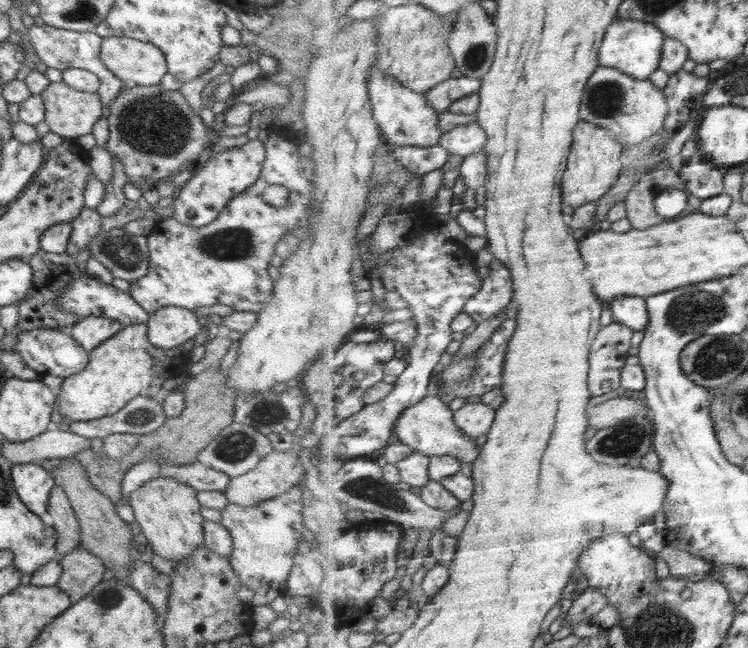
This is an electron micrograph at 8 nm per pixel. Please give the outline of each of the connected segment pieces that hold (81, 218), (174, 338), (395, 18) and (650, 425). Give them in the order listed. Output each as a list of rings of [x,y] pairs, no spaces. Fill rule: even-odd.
[[[86,206],[71,220],[72,232],[65,252],[75,255],[87,248],[87,244],[101,231],[101,214]]]
[[[163,306],[149,313],[149,320],[145,322],[148,329],[151,346],[164,351],[170,351],[178,347],[189,345],[188,340],[194,339],[194,336],[200,332],[201,325],[193,311],[179,306]]]
[[[419,3],[390,7],[388,12],[382,16],[382,24],[378,26],[378,31],[380,31],[380,58],[377,66],[391,74],[392,77],[398,77],[404,86],[424,94],[429,93],[438,85],[449,81],[452,78],[452,72],[456,70],[457,59],[453,55],[449,40],[454,30],[457,29],[458,20],[459,14],[443,17],[438,12],[434,12],[434,10],[430,10],[430,8]]]
[[[636,415],[617,426],[600,430],[587,447],[594,458],[607,465],[637,465],[654,450],[657,427],[653,416]]]

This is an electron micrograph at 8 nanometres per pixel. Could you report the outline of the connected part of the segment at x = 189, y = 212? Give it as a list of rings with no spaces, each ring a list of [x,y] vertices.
[[[255,139],[249,140],[238,148],[224,150],[220,154],[212,156],[210,160],[195,166],[196,174],[177,189],[172,205],[172,217],[178,222],[195,229],[210,224],[215,218],[218,218],[231,198],[234,198],[236,194],[240,194],[258,180],[264,160],[264,143]]]

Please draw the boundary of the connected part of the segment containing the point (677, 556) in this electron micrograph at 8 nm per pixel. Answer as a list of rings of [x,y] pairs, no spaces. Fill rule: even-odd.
[[[667,546],[661,553],[654,555],[667,562],[671,576],[689,578],[693,581],[701,581],[712,576],[717,568],[713,561],[676,547]]]

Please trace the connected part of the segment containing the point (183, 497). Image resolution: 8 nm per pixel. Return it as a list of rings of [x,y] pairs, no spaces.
[[[158,477],[144,482],[129,495],[135,520],[149,541],[149,547],[158,556],[177,563],[203,545],[205,519],[200,515],[201,504],[196,494],[196,490],[180,484],[175,478]]]

